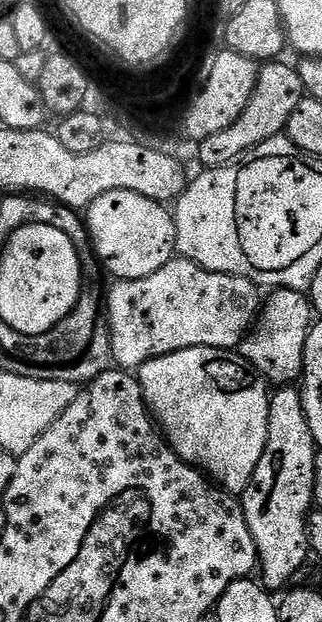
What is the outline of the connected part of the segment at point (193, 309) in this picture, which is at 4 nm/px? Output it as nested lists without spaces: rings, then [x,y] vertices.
[[[185,259],[172,260],[164,267],[160,267],[160,271],[156,271],[144,279],[132,279],[131,281],[115,280],[113,284],[114,286],[112,286],[111,289],[109,286],[108,292],[104,297],[104,318],[110,325],[113,364],[127,371],[138,370],[139,367],[150,360],[151,357],[163,357],[169,353],[184,351],[192,347],[212,347],[213,349],[229,349],[231,351],[237,350],[247,333],[254,328],[255,320],[260,312],[260,306],[264,301],[263,294],[258,294],[261,293],[259,286],[255,285],[253,281],[249,281],[243,277],[237,277],[236,275],[208,271],[204,267],[200,267],[196,263],[192,263]]]

